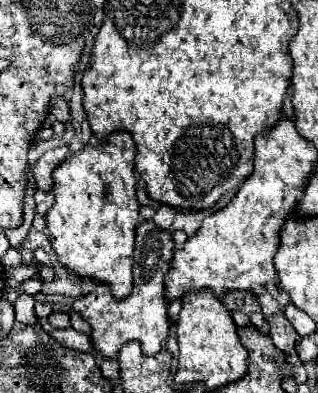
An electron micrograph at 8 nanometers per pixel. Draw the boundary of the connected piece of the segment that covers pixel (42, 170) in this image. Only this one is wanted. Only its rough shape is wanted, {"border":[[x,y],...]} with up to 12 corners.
{"border":[[40,156],[32,168],[40,190],[52,190],[52,172],[68,156]]}

